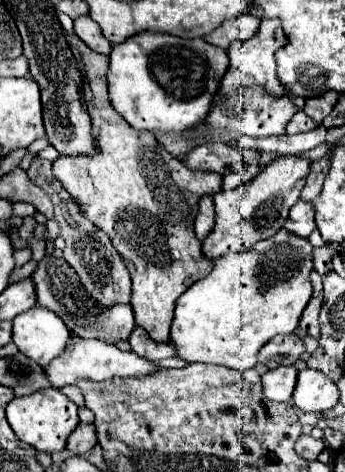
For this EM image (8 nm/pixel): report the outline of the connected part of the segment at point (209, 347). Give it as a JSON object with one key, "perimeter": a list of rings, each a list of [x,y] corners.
{"perimeter":[[[279,229],[273,237],[269,239],[263,239],[263,241],[257,241],[249,251],[243,251],[243,253],[237,253],[237,255],[223,255],[215,261],[213,265],[213,271],[203,277],[201,281],[197,281],[195,285],[191,285],[189,291],[185,291],[181,295],[181,299],[177,301],[175,305],[175,319],[173,319],[173,325],[171,325],[171,341],[173,345],[177,347],[177,357],[185,359],[187,363],[217,363],[217,365],[225,365],[225,367],[231,367],[231,369],[237,369],[237,371],[245,371],[249,367],[255,367],[257,363],[257,351],[269,341],[273,339],[275,335],[287,335],[287,333],[293,333],[295,327],[299,325],[299,319],[301,319],[301,313],[303,309],[307,307],[309,299],[311,299],[311,293],[313,293],[313,287],[311,287],[311,275],[313,271],[313,245],[309,239],[305,237],[299,237],[287,229]]]}

